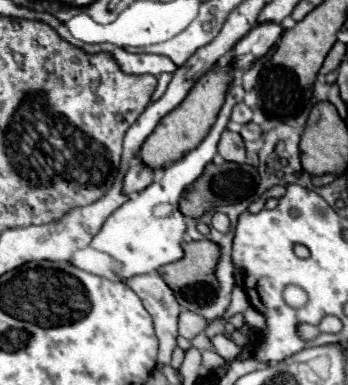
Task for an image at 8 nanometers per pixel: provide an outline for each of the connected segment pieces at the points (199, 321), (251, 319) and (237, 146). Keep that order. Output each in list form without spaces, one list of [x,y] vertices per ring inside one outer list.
[[[182,310],[178,319],[179,335],[192,340],[194,336],[198,336],[206,328],[206,322],[208,320],[204,320],[202,316],[198,316],[192,311]]]
[[[249,307],[243,313],[245,323],[252,326],[252,328],[264,328],[264,316],[260,312],[256,312],[254,307]]]
[[[230,130],[222,132],[222,138],[218,142],[218,154],[228,162],[244,164],[246,162],[246,148],[244,148],[242,136],[236,132],[230,132]]]

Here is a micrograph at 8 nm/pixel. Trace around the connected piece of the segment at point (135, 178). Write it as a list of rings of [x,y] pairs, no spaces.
[[[138,158],[132,160],[126,176],[124,176],[124,184],[122,184],[122,192],[124,194],[132,194],[132,192],[140,192],[144,190],[152,180],[154,180],[156,172],[150,170],[148,166],[144,166]]]

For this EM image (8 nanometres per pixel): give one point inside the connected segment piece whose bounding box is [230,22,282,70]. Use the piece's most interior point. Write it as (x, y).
(261, 38)

